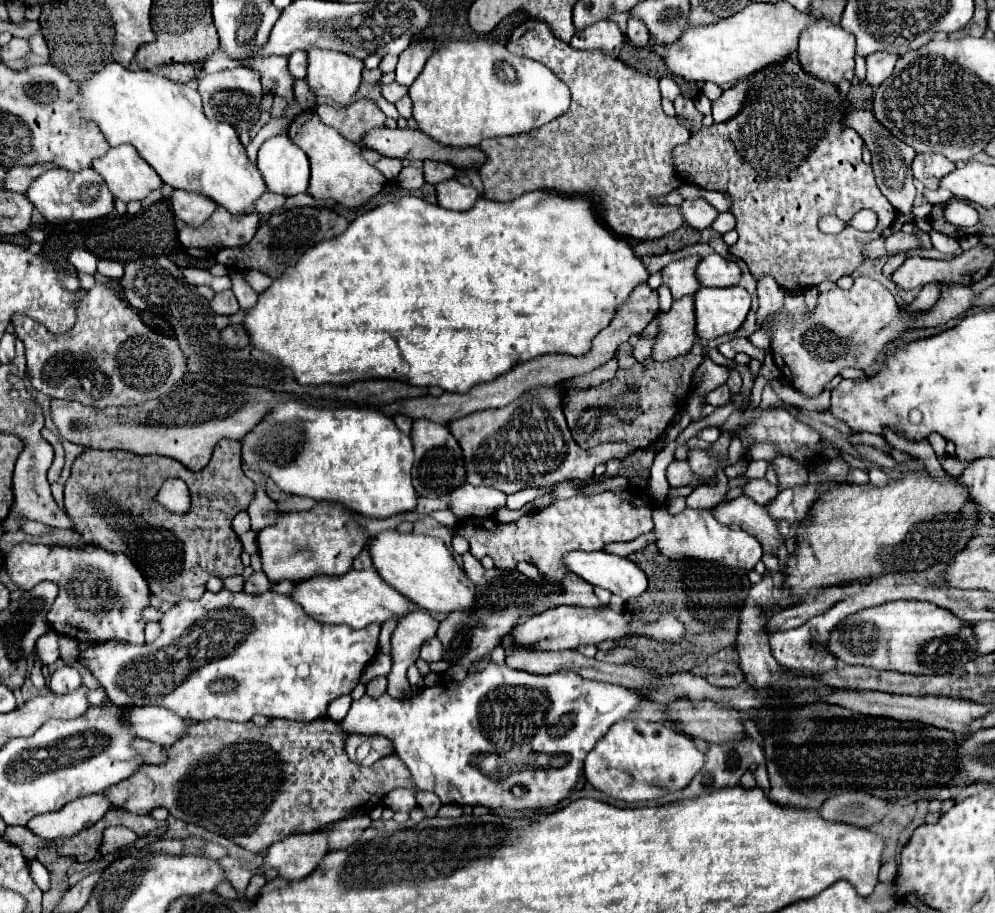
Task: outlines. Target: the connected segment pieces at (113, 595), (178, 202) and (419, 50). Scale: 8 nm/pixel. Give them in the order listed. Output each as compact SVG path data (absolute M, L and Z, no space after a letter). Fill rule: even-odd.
M20 543L6 557L6 571L10 579L24 591L40 581L54 581L60 589L48 621L60 635L92 641L92 643L132 643L144 645L146 619L142 611L150 607L150 589L142 573L124 557L124 553L108 553L100 547L48 547L34 543ZM80 581L82 593L74 595L70 583Z
M174 191L170 197L170 205L174 215L192 227L200 227L218 207L208 197L200 193L186 193L186 191Z
M418 41L412 47L408 47L400 59L398 59L398 67L396 67L396 81L400 85L410 87L414 83L414 79L420 75L420 71L424 69L424 63L428 61L428 57L434 53L434 41Z

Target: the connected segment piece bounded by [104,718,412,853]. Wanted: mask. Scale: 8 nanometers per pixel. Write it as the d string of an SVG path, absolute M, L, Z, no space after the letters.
M277 718L270 719L264 727L256 727L252 721L240 725L224 719L192 723L188 733L176 745L168 747L172 749L172 757L164 765L142 765L132 777L120 781L120 785L106 789L104 795L112 801L112 807L136 815L148 815L152 809L164 807L176 819L230 837L240 847L260 853L288 835L314 833L348 815L368 815L392 789L412 783L408 767L398 755L384 757L372 767L348 761L344 739L346 733L332 719L304 722Z

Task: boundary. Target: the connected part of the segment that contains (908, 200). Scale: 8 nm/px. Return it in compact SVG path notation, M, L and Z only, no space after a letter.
M850 107L848 115L844 117L844 125L854 129L864 139L864 145L870 149L870 153L872 153L872 169L874 169L876 183L878 183L882 195L900 213L910 213L914 197L916 197L916 187L914 187L914 177L912 177L910 165L912 165L912 159L914 159L916 151L910 145L896 139L888 129L884 129L884 125L880 125L880 121L876 121L872 111Z

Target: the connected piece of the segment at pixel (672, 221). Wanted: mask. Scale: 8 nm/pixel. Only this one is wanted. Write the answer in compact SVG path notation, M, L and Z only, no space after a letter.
M534 19L514 29L508 41L508 51L518 57L536 59L550 71L554 71L570 89L572 105L564 115L560 115L552 123L542 125L540 129L532 129L524 135L486 139L480 143L480 149L488 157L488 161L480 167L486 197L492 201L512 201L522 193L534 189L554 189L562 195L588 193L602 207L602 219L610 223L610 229L622 237L630 237L636 241L658 239L682 227L684 217L680 213L680 207L656 205L656 201L682 185L672 165L672 149L688 141L690 131L662 111L658 79L624 65L620 59L608 57L602 51L578 51L554 37L544 21Z

